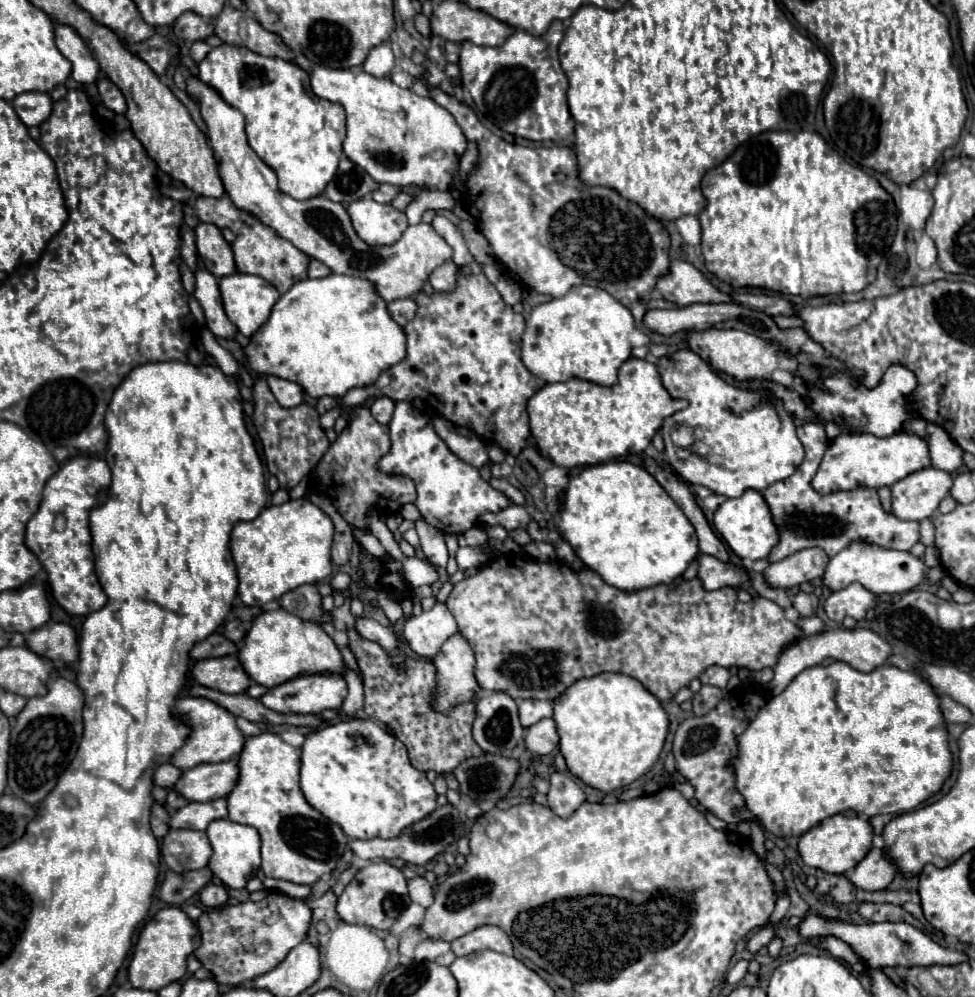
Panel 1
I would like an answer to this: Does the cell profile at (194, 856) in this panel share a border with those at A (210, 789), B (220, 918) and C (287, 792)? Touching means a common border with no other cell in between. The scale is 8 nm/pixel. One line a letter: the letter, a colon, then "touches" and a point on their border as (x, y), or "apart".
A: apart
B: apart
C: apart

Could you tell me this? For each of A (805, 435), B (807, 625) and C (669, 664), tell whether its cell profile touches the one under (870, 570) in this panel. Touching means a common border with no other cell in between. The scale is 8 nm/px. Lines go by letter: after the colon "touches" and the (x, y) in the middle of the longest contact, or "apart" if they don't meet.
A: touches (870, 545)
B: apart
C: apart

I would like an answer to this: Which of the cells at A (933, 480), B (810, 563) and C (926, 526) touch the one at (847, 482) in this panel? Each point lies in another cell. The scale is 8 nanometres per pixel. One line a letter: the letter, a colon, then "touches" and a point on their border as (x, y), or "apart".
A: touches (908, 474)
B: apart
C: apart

